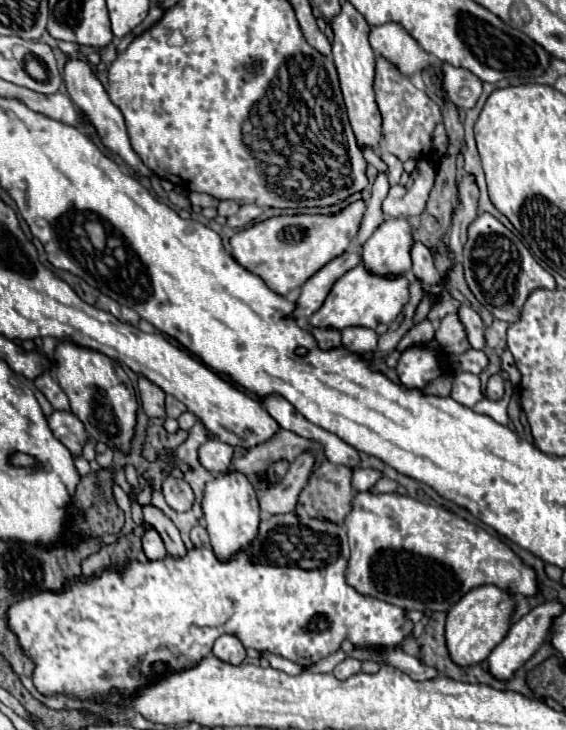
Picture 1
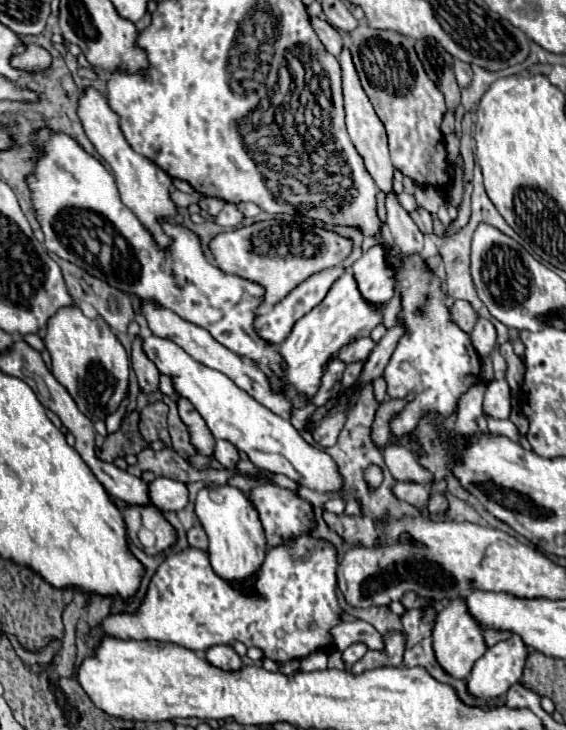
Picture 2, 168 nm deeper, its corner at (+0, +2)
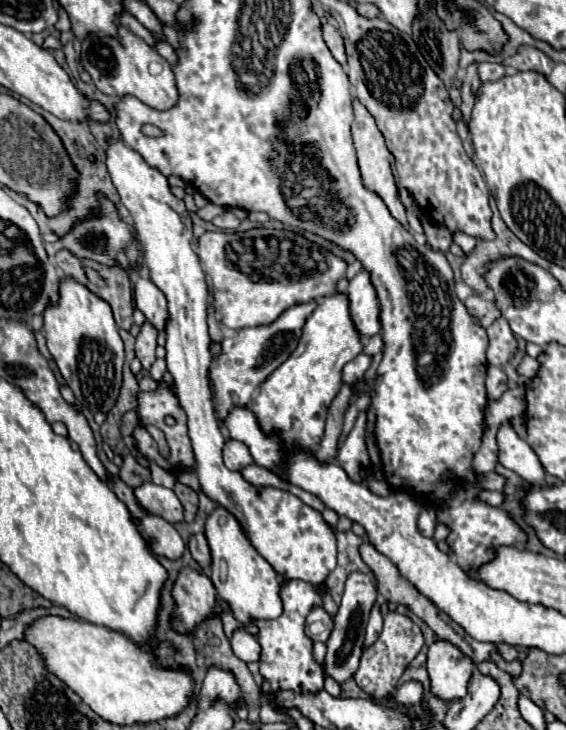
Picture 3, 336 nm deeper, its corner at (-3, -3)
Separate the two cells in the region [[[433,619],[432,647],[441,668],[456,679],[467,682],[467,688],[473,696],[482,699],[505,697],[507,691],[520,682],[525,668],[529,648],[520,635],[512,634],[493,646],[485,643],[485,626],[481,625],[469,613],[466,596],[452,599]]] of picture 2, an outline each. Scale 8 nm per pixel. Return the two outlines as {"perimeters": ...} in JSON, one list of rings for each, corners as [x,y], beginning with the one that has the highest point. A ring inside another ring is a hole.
{"perimeters":[[[[466,596],[452,599],[451,603],[445,605],[438,614],[435,613],[437,621],[433,619],[432,647],[437,662],[441,668],[456,679],[466,680],[469,677],[473,665],[477,659],[484,655],[488,645],[485,643],[485,626],[481,625],[475,617],[469,613]]],[[[512,634],[508,639],[488,646],[484,655],[475,661],[469,677],[466,677],[469,692],[473,696],[486,700],[505,697],[512,685],[520,682],[528,652],[528,645],[525,645],[521,636],[517,634]]]]}

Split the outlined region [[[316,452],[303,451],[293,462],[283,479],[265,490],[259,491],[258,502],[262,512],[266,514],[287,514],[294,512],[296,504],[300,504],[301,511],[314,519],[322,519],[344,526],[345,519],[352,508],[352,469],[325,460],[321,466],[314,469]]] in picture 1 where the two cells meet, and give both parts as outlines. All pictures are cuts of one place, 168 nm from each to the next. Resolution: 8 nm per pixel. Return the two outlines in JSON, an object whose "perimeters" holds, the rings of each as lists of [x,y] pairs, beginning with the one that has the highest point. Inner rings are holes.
{"perimeters":[[[[303,451],[293,462],[283,479],[265,490],[259,491],[258,502],[266,514],[287,514],[294,512],[299,494],[307,485],[316,463],[316,452]]],[[[325,460],[313,469],[307,485],[299,494],[301,511],[314,519],[344,526],[352,508],[352,469]]]]}

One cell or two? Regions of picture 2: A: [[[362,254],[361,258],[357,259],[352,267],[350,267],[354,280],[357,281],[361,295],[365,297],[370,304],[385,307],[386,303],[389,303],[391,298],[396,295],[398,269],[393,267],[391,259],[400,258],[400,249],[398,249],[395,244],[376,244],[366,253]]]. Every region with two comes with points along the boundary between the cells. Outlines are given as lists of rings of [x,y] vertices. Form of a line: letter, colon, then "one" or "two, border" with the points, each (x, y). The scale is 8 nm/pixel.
A: one

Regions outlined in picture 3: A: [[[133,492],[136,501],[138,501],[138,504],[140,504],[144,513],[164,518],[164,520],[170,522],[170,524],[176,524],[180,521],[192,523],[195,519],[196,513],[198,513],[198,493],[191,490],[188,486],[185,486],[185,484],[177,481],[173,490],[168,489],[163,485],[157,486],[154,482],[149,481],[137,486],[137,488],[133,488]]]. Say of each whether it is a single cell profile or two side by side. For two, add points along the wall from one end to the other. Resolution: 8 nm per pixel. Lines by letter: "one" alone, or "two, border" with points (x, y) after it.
A: two, border (173, 489), (181, 503), (183, 520)

